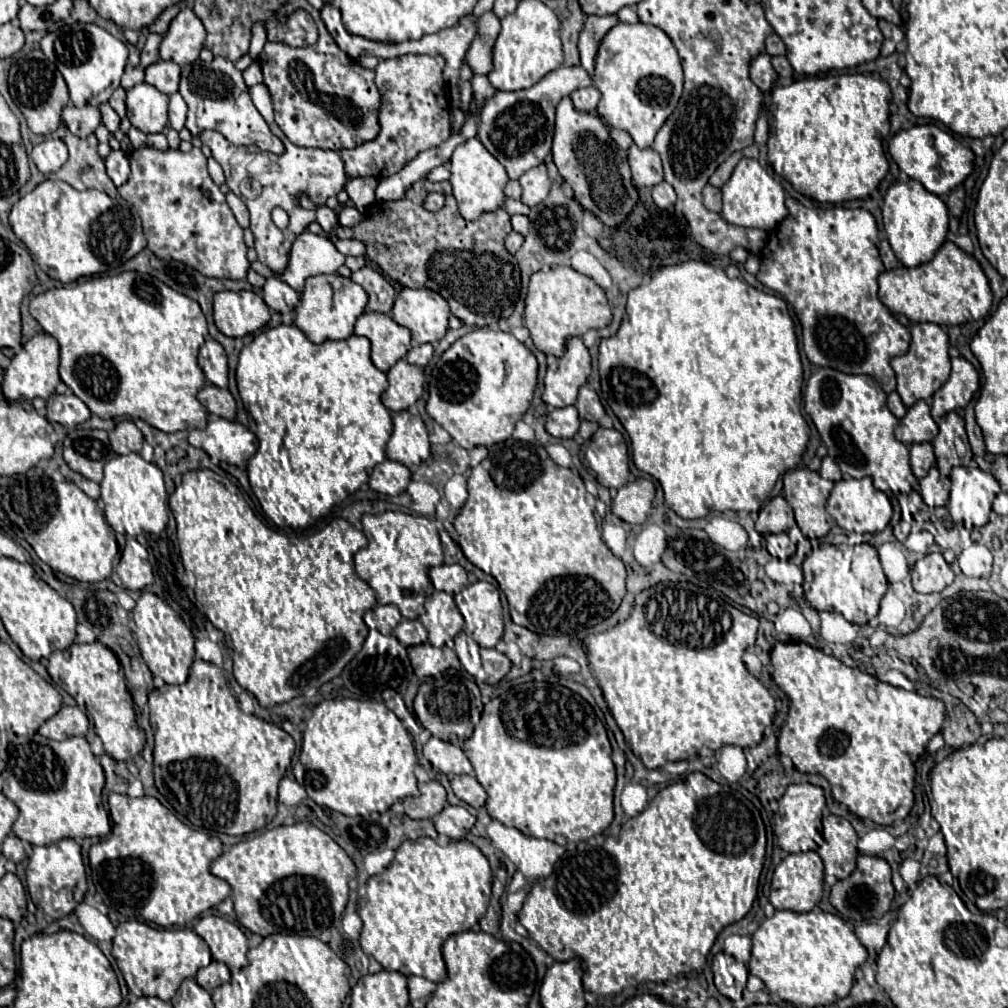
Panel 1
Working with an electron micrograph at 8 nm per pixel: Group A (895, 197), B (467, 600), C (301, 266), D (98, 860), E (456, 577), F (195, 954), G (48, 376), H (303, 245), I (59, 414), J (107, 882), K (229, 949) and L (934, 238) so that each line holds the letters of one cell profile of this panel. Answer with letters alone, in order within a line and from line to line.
A L
B
C H
D J
E
F
G
I
K

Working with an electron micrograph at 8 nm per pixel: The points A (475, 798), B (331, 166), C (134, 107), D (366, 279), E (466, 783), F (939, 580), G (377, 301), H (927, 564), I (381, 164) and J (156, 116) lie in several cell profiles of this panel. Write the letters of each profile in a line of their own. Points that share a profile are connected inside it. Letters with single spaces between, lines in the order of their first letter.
A E
B
C J
D G
F H
I

